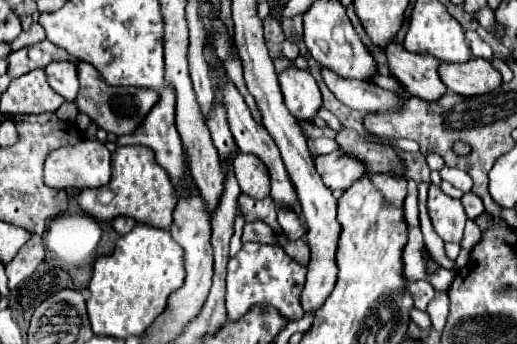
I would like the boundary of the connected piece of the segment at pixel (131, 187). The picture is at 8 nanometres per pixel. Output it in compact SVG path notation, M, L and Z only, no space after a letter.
M119 146L111 156L111 168L113 176L107 186L115 192L115 198L109 204L99 204L95 200L93 188L87 188L81 190L77 196L79 206L99 220L113 220L115 216L131 216L141 224L149 224L155 228L169 228L171 214L175 208L173 186L165 170L155 162L153 150L147 146Z

